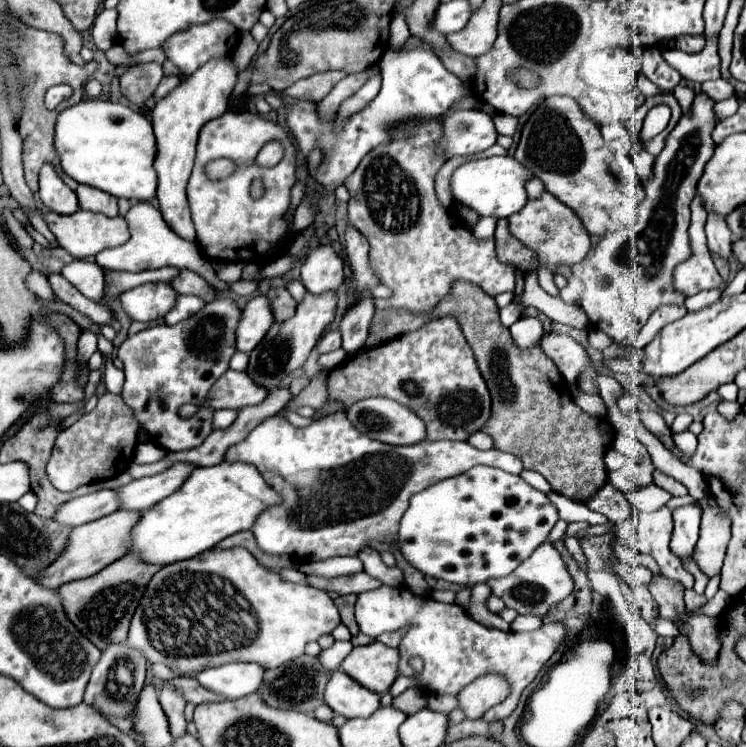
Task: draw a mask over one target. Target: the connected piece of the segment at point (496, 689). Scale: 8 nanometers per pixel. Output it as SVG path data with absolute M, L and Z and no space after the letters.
M488 673L472 683L468 683L458 693L458 709L466 715L466 719L480 719L484 711L502 703L508 697L510 683L506 677Z

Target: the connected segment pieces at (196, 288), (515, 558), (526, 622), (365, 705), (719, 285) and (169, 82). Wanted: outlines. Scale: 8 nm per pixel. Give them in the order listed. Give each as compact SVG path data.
M180 269L178 277L174 277L170 281L170 285L172 285L174 291L178 291L182 295L184 293L188 293L188 295L204 295L206 301L214 299L214 293L208 291L208 283L200 275L196 275L194 271L188 271L188 269Z
M478 465L462 475L444 479L442 483L434 483L432 487L412 495L410 507L400 521L398 543L406 561L422 575L460 585L474 585L484 583L490 577L504 577L512 573L512 569L516 569L538 545L546 541L556 521L558 511L544 493L530 487L518 475L510 475L496 467Z
M518 615L514 621L512 621L512 631L534 631L542 625L542 617L538 615Z
M336 671L328 681L324 701L334 713L346 719L370 717L376 709L380 709L380 695L358 685L352 677L342 675L342 671Z
M692 201L690 209L692 209L692 221L690 221L688 235L690 235L692 255L684 263L676 265L672 285L678 293L684 293L686 297L692 297L692 295L696 295L700 291L708 291L708 289L724 291L726 281L716 271L710 251L706 247L706 233L704 233L706 215L704 215L704 211L700 211L700 203L696 203L696 201Z
M162 77L162 81L160 81L160 85L158 85L158 89L156 89L156 93L154 93L154 99L156 101L160 101L160 99L164 99L170 91L174 91L176 87L180 85L180 77Z

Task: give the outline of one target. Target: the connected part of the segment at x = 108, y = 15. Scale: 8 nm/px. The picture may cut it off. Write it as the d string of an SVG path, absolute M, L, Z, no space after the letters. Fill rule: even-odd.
M100 11L94 19L94 29L92 29L92 37L94 43L100 51L106 51L114 45L116 39L116 11Z

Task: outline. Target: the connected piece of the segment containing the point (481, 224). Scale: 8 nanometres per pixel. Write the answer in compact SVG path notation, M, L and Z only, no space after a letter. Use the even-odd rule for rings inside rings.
M480 219L474 227L474 237L478 239L490 239L494 235L494 227L496 227L496 219Z

